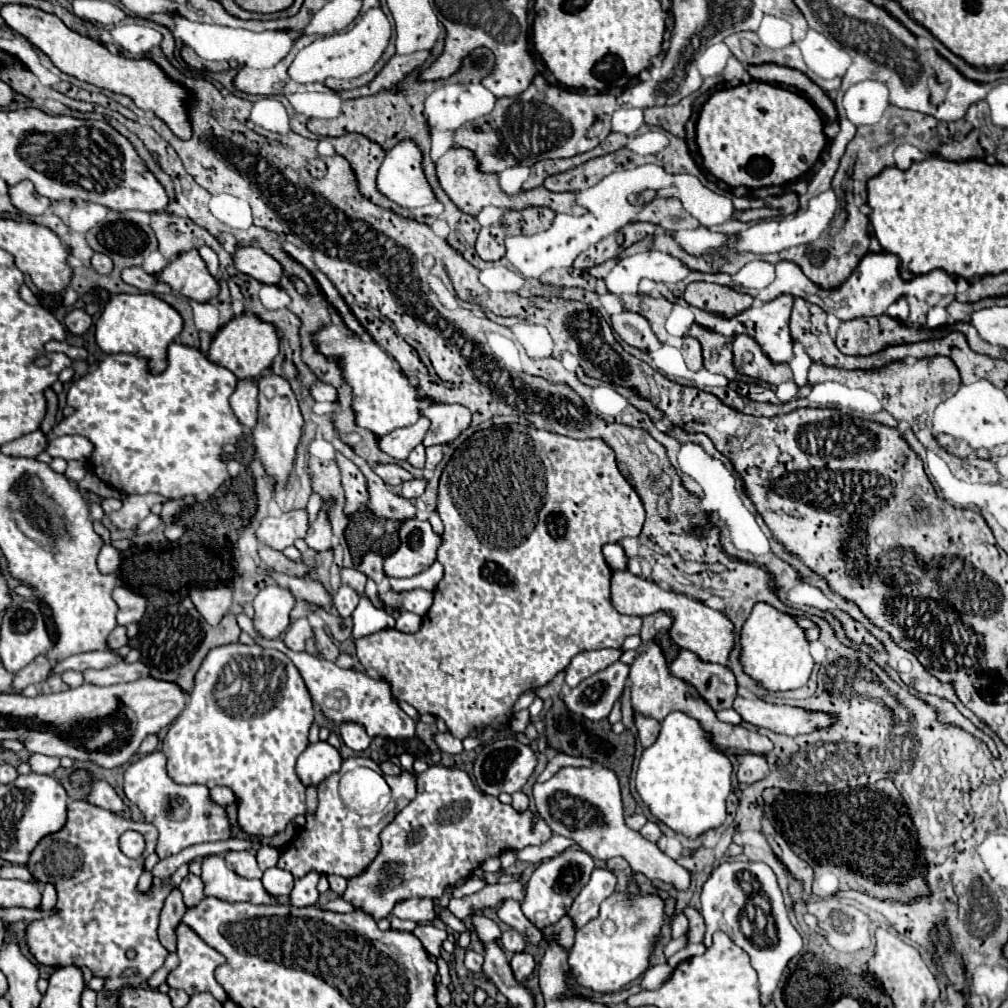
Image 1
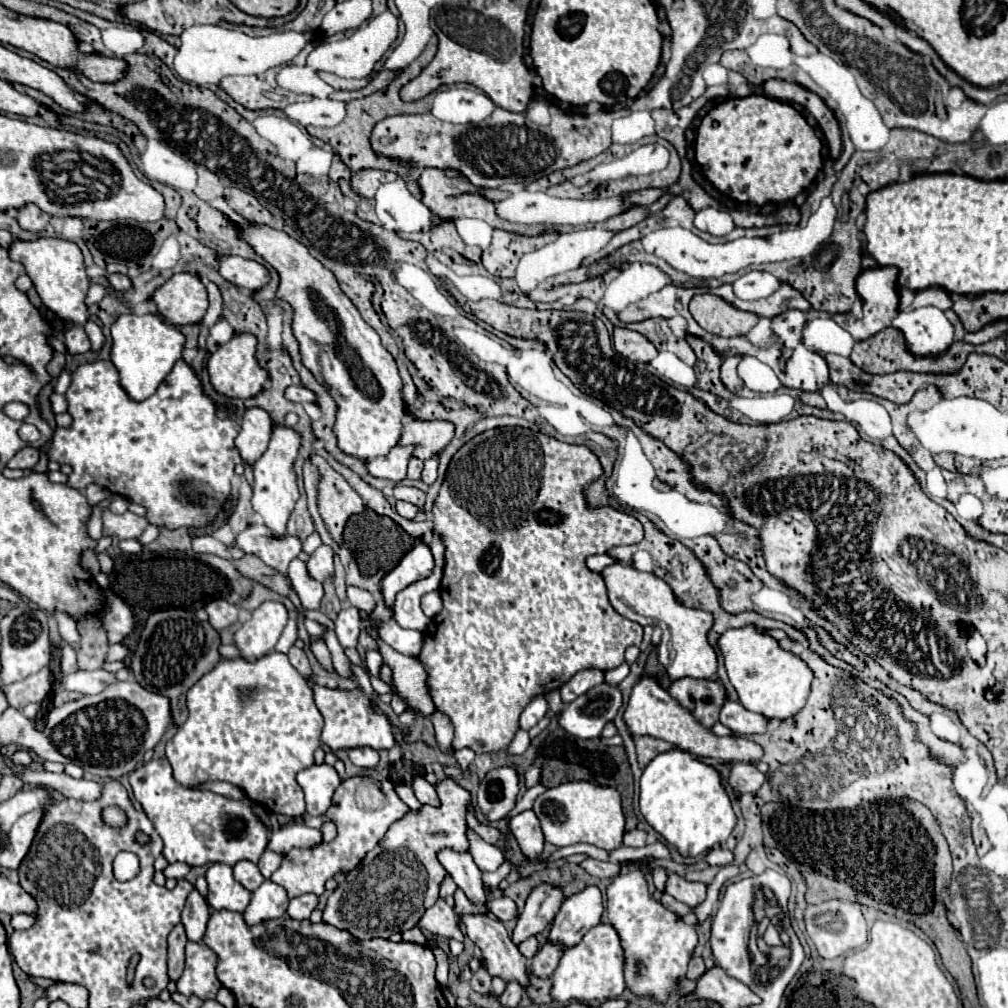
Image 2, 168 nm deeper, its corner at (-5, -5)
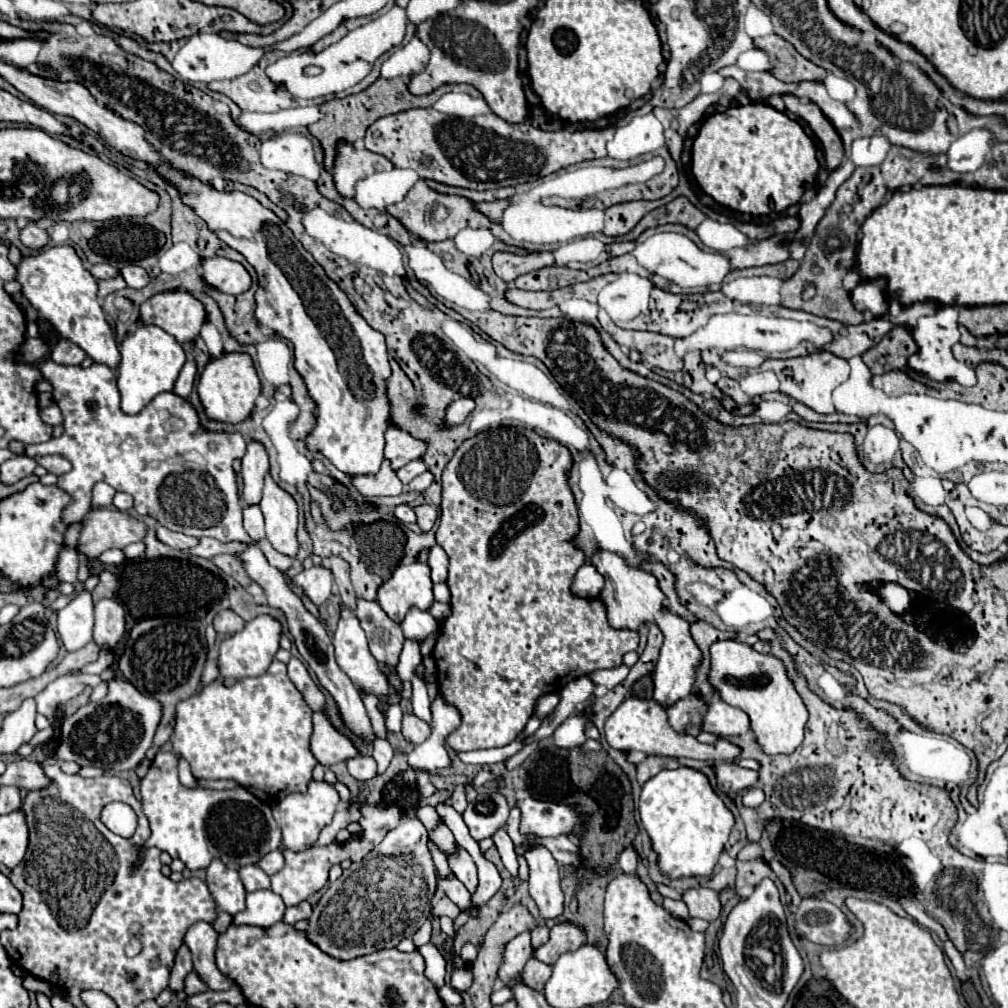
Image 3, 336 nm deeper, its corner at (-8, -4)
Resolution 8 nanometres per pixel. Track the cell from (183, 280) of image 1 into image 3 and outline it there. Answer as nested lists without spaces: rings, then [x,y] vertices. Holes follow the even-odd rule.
[[[186,290],[154,294],[140,306],[140,320],[156,324],[172,334],[180,344],[194,340],[206,320],[204,304]]]

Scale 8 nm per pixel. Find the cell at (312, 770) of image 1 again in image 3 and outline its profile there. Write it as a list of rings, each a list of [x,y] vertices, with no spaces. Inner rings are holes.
[[[310,780],[306,794],[288,794],[282,802],[278,802],[278,806],[272,808],[272,812],[274,812],[274,820],[278,822],[278,826],[282,830],[284,846],[290,850],[304,850],[304,848],[312,846],[316,842],[320,830],[332,822],[338,802],[340,802],[340,796],[338,796],[336,788],[332,784],[328,784],[326,780],[320,780],[320,782]]]

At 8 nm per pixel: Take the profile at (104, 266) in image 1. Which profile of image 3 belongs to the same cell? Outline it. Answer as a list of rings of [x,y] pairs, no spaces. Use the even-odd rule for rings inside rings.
[[[134,264],[124,266],[120,270],[120,274],[122,274],[122,278],[126,280],[126,284],[130,288],[144,288],[150,282],[150,276],[146,274],[146,270],[142,270],[140,266],[134,266]]]

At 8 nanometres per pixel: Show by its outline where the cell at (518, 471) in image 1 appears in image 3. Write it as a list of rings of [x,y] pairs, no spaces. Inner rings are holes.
[[[494,428],[480,432],[478,436],[462,442],[462,446],[456,450],[454,458],[446,464],[444,474],[442,474],[442,514],[440,514],[440,526],[436,530],[436,544],[444,548],[444,552],[450,558],[450,568],[448,568],[448,588],[452,594],[450,600],[450,616],[444,618],[436,646],[432,650],[432,656],[436,660],[438,668],[438,690],[442,698],[456,706],[462,722],[460,726],[448,736],[448,746],[454,750],[480,750],[480,748],[498,748],[508,742],[512,742],[522,728],[526,726],[528,718],[534,714],[534,704],[536,698],[546,694],[546,692],[558,692],[562,686],[572,682],[574,678],[580,678],[584,674],[590,674],[600,668],[616,668],[622,664],[622,656],[630,650],[638,648],[638,632],[632,630],[616,630],[608,624],[606,618],[606,606],[602,598],[580,598],[572,592],[572,582],[582,564],[586,564],[584,552],[576,546],[576,534],[580,530],[580,520],[578,520],[578,510],[576,510],[576,500],[574,494],[568,486],[568,474],[572,470],[572,454],[566,446],[562,446],[556,440],[544,438],[536,434],[534,430],[528,428]]]

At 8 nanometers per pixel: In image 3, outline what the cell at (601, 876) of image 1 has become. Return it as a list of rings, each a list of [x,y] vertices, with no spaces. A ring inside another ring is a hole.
[[[572,920],[558,922],[550,928],[550,942],[534,950],[534,956],[546,964],[554,964],[564,952],[574,952],[586,942],[586,932]]]

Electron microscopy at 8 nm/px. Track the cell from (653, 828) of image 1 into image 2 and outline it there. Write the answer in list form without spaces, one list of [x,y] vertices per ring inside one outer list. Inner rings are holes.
[[[628,873],[628,875],[616,876],[607,887],[607,907],[605,907],[605,911],[607,911],[611,927],[615,927],[615,931],[619,933],[619,939],[621,939],[623,957],[625,957],[623,975],[625,975],[627,989],[637,997],[651,997],[657,1003],[665,1003],[671,997],[671,993],[677,989],[681,977],[685,977],[685,973],[687,973],[687,963],[689,963],[689,959],[691,959],[691,955],[697,947],[695,927],[685,925],[679,915],[671,913],[659,901],[651,899],[643,873]]]

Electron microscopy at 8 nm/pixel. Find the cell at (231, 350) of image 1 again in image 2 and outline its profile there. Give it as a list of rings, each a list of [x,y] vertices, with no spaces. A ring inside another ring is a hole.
[[[233,335],[233,339],[221,345],[207,361],[209,381],[219,395],[229,399],[249,399],[261,391],[261,385],[267,381],[267,371],[259,367],[255,359],[257,339],[253,335]]]

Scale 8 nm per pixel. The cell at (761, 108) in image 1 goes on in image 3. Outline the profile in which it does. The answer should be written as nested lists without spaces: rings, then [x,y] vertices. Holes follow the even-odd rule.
[[[752,102],[712,114],[692,146],[692,172],[706,194],[736,212],[764,216],[784,212],[816,182],[816,146],[804,128],[770,104]]]

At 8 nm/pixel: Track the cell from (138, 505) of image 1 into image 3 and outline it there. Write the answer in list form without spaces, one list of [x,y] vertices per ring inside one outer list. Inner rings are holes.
[[[115,507],[90,510],[84,516],[84,528],[78,548],[88,558],[98,558],[104,550],[126,548],[146,536],[148,526],[128,512]]]

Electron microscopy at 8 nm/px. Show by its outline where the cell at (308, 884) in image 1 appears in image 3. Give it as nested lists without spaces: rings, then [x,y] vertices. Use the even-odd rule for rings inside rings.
[[[304,900],[304,902],[300,902],[300,904],[296,904],[296,906],[290,906],[290,908],[286,910],[286,914],[284,914],[284,922],[288,922],[288,924],[296,924],[298,920],[310,918],[310,914],[312,914],[312,906]]]

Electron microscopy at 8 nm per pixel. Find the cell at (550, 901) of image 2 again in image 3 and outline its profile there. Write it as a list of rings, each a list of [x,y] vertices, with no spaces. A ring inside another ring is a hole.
[[[522,932],[516,938],[512,938],[506,948],[504,948],[504,960],[498,970],[498,978],[506,984],[512,986],[516,974],[522,972],[526,960],[532,956],[532,946],[530,946],[530,932]]]

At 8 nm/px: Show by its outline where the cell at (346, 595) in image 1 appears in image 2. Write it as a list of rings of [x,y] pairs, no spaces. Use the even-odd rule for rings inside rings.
[[[345,607],[339,617],[335,619],[335,633],[337,639],[341,643],[341,647],[357,647],[357,639],[359,639],[359,611],[355,607]]]

